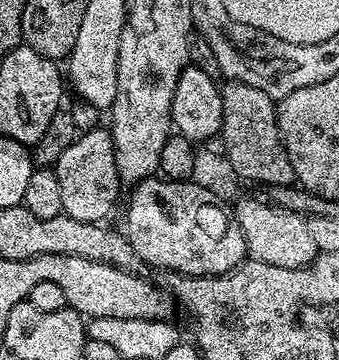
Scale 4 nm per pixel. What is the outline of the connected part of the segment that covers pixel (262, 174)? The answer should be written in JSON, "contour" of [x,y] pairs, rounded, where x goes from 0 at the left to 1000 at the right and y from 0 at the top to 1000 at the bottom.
{"contour":[[[678,222],[661,228],[649,244],[655,258],[655,358],[646,381],[655,394],[658,431],[667,433],[673,464],[708,500],[776,508],[779,522],[814,519],[817,514],[861,517],[873,506],[864,481],[861,450],[853,447],[847,417],[838,414],[826,381],[820,294],[814,278],[799,275],[788,258],[746,239]]]}

